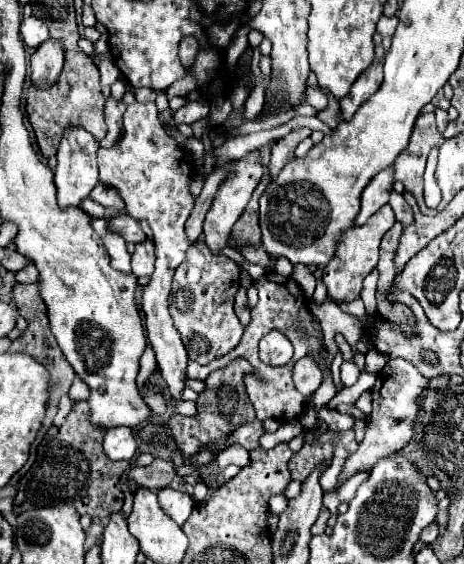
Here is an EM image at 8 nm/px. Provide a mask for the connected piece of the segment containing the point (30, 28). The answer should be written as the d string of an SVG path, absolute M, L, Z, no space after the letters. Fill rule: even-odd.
M26 17L22 21L22 29L20 29L20 35L24 39L24 43L28 47L40 47L46 39L48 39L48 29L46 29L46 23L40 19L40 17Z

